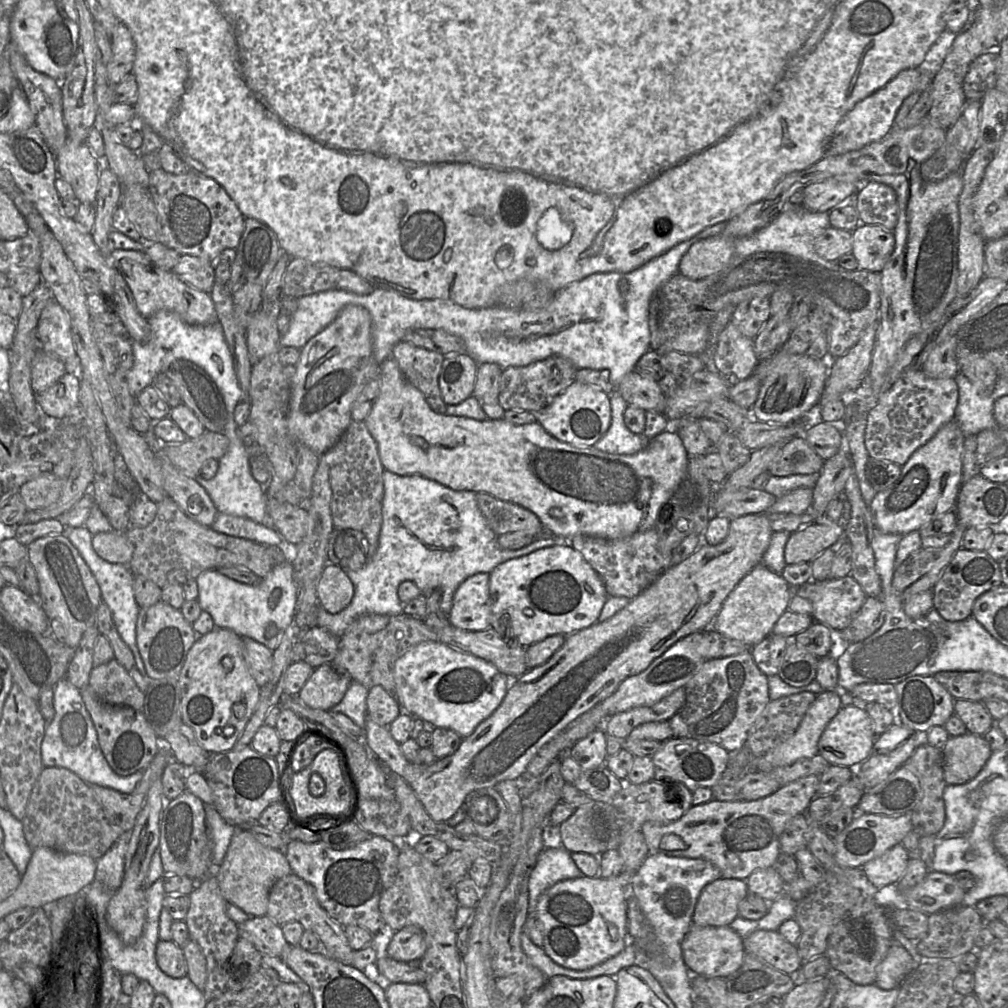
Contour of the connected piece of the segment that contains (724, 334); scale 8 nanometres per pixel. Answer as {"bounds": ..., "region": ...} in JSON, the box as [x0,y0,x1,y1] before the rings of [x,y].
{"bounds":[712,323,759,385],"region":[[[728,323],[719,334],[712,359],[716,371],[731,385],[749,377],[759,362],[754,339],[744,336],[732,323]]]}

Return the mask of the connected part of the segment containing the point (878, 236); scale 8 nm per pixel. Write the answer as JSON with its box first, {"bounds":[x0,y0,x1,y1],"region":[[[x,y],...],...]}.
{"bounds":[851,225,894,273],"region":[[[858,225],[852,232],[851,254],[858,268],[880,273],[894,249],[893,232],[877,225]]]}

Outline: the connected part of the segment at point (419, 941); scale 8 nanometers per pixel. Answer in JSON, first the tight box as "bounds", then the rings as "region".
{"bounds":[386,926,426,963],"region":[[[406,926],[389,937],[386,954],[396,961],[408,963],[412,960],[420,960],[426,948],[422,929]]]}

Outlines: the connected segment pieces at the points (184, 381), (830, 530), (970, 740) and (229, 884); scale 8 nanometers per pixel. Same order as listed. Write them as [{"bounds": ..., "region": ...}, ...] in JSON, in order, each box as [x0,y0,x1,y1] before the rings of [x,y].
[{"bounds":[166,359,228,433],"region":[[[176,359],[167,367],[166,375],[206,431],[223,433],[228,419],[226,404],[209,373],[192,361]]]},{"bounds":[784,520,843,565],"region":[[[815,520],[790,533],[784,548],[786,565],[810,563],[843,537],[842,522]]]},{"bounds":[942,732,992,785],"region":[[[969,732],[950,736],[942,748],[945,782],[947,785],[962,785],[971,781],[983,769],[992,753],[984,736]]]},{"bounds":[214,828,291,917],"region":[[[237,828],[222,864],[214,870],[223,898],[251,917],[266,915],[270,888],[277,880],[291,873],[283,851],[265,847],[252,833]]]}]

